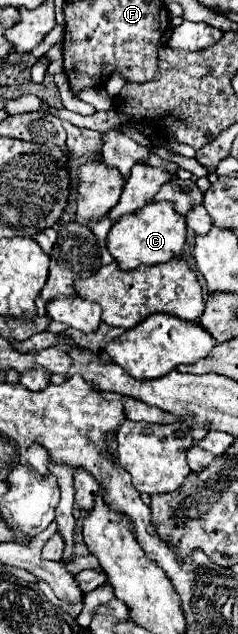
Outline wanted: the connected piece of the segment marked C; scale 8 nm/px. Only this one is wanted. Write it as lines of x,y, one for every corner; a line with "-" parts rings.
150,202
134,214
118,218
108,236
106,248
120,270
134,270
140,264
160,264
180,256
186,242
186,222
170,202

